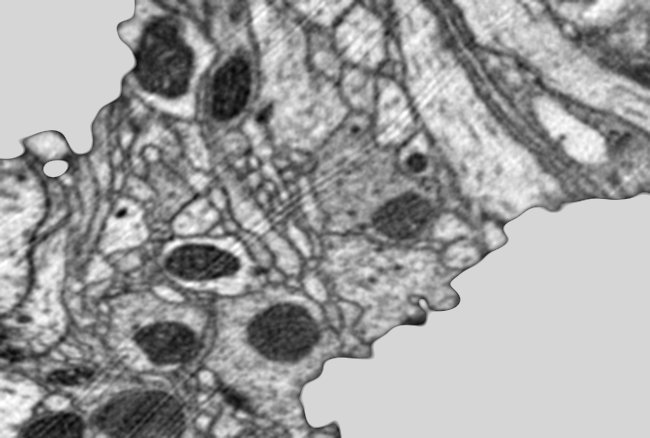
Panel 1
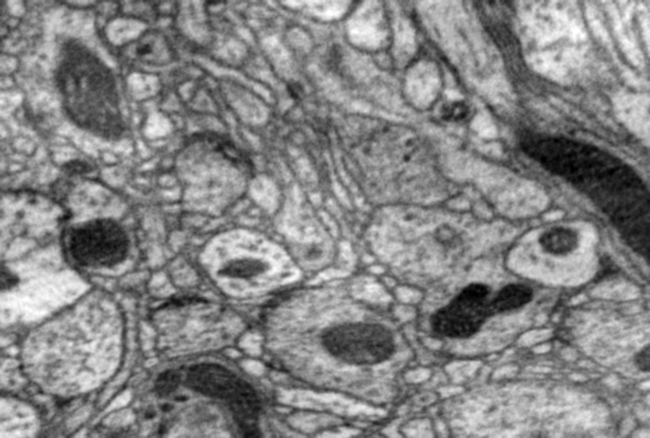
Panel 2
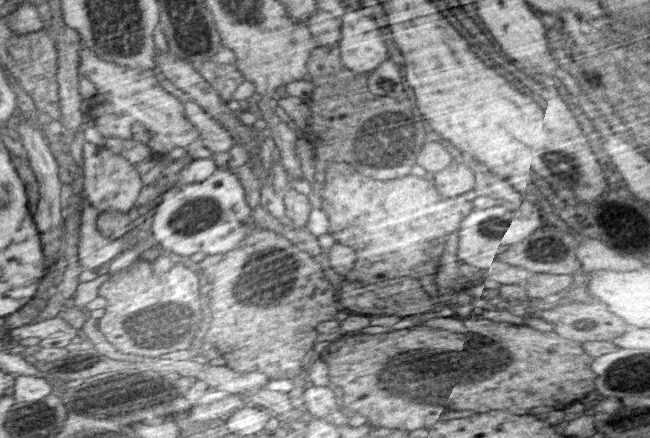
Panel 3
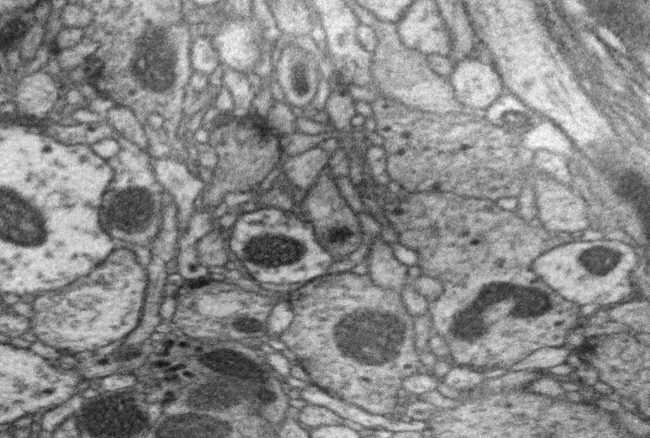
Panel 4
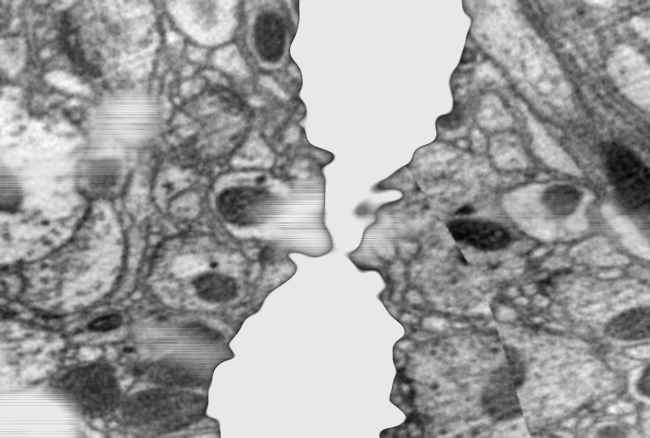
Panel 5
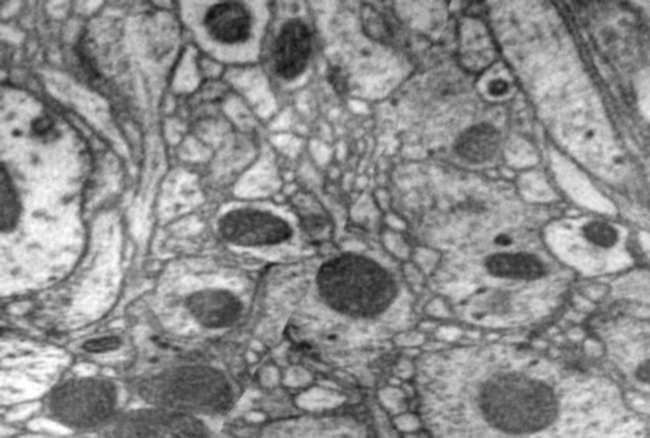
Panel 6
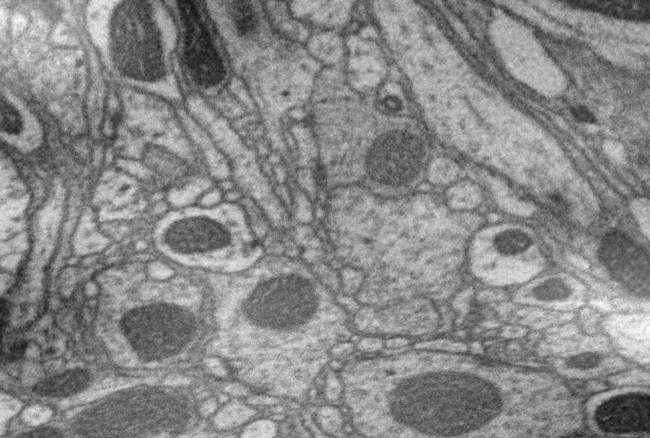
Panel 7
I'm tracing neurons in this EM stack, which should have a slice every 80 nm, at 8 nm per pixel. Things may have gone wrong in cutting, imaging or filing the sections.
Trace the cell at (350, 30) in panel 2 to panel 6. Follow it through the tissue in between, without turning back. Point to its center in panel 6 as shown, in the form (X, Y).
(421, 11)

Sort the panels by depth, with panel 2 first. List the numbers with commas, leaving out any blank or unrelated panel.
2, 4, 5, 6, 1, 7, 3

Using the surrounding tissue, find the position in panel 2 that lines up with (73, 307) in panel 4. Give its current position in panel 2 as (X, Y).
(65, 344)

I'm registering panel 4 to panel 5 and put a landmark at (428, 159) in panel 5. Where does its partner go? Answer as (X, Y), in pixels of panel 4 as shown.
(469, 216)

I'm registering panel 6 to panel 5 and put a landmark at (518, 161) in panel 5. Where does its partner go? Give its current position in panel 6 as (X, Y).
(548, 196)

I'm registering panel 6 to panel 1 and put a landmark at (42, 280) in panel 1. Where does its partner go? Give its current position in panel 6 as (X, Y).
(101, 245)

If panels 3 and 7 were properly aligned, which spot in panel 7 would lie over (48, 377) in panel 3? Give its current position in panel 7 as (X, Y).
(50, 400)

